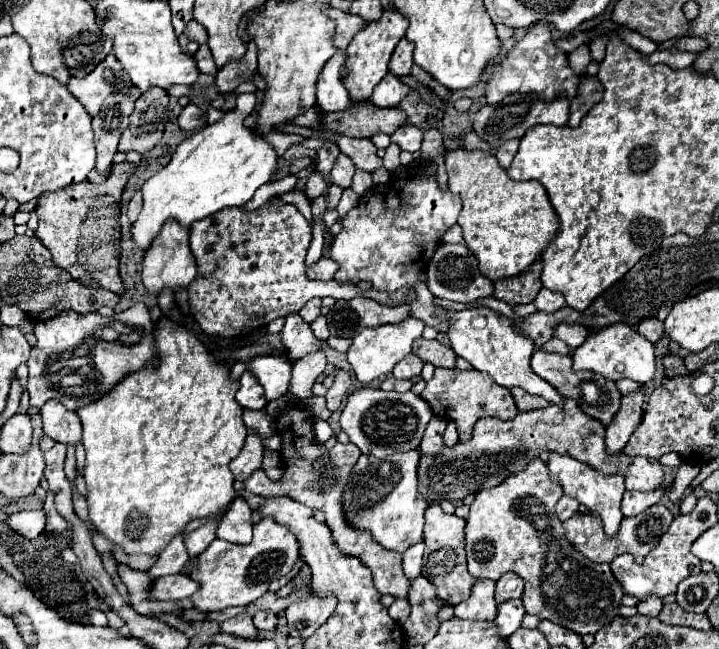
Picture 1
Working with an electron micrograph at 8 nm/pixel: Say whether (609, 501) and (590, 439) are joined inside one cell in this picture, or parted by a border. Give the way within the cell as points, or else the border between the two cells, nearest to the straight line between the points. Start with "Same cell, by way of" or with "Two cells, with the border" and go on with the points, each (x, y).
Two cells, with the border (566, 454), (575, 457), (578, 461), (588, 463), (588, 465), (591, 465), (596, 471), (600, 471), (604, 475), (621, 475), (624, 478), (627, 490)

